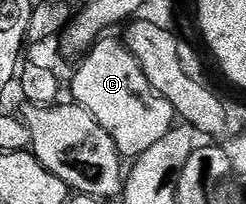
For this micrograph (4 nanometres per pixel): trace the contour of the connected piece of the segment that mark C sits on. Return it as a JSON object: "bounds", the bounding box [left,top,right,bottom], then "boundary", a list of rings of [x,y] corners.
{"bounds":[72,37,175,159],"boundary":[[[108,37],[80,58],[81,66],[73,73],[72,100],[95,115],[99,127],[111,135],[122,158],[135,159],[147,151],[147,147],[155,147],[155,143],[175,127],[175,114],[171,103],[147,83],[147,75],[143,75],[143,67],[139,67],[135,55],[131,55],[128,44]]]}

